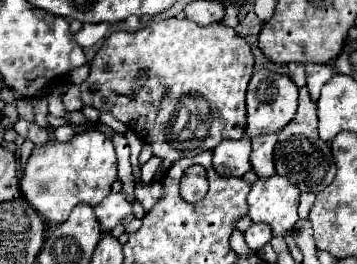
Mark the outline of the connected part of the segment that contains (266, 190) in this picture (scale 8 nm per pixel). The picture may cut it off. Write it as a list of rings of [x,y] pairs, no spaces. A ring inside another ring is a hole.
[[[280,174],[258,178],[248,192],[252,222],[268,222],[276,236],[284,236],[298,220],[300,190]]]

